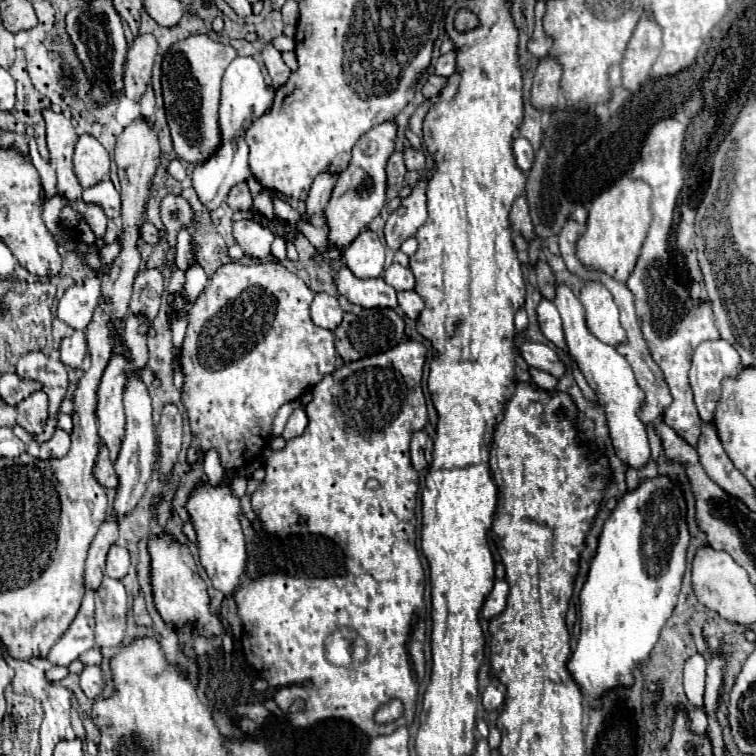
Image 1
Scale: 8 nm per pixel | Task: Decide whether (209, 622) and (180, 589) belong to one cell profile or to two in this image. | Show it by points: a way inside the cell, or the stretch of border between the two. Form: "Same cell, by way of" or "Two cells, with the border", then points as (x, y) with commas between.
Same cell, by way of (196, 604)

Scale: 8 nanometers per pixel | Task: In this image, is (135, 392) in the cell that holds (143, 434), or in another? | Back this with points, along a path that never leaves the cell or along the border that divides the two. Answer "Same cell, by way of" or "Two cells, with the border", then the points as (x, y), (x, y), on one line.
Same cell, by way of (139, 413)

